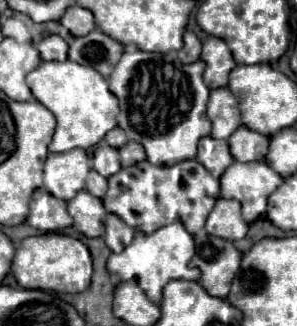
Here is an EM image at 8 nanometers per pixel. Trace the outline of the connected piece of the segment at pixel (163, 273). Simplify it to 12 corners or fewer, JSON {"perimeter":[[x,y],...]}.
{"perimeter":[[181,220],[107,258],[121,282],[137,278],[159,304],[169,280],[199,280],[193,234]]}

